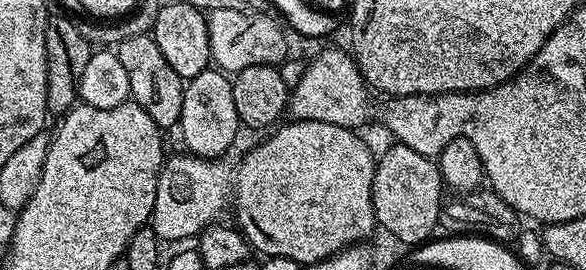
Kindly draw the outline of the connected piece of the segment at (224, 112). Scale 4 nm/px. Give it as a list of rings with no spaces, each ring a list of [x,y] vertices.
[[[208,69],[197,73],[197,77],[186,80],[183,88],[183,108],[177,124],[177,131],[183,134],[183,143],[192,155],[200,155],[202,159],[219,159],[235,143],[241,132],[241,124],[237,117],[237,105],[233,105],[233,89],[231,79],[218,69]]]

